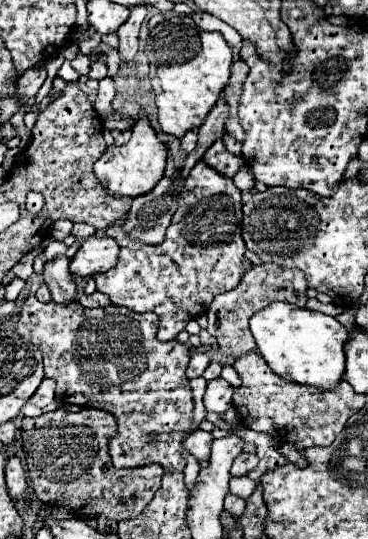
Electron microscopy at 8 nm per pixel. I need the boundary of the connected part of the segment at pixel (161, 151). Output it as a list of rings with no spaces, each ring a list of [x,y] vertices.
[[[140,113],[140,117],[134,123],[130,141],[126,145],[122,145],[122,147],[108,147],[104,151],[104,155],[94,163],[94,173],[96,173],[98,181],[100,181],[100,185],[110,195],[138,197],[138,195],[148,193],[148,189],[152,189],[164,177],[166,159],[168,159],[168,145],[164,145],[158,139],[158,135],[152,129],[148,117],[144,113]]]

